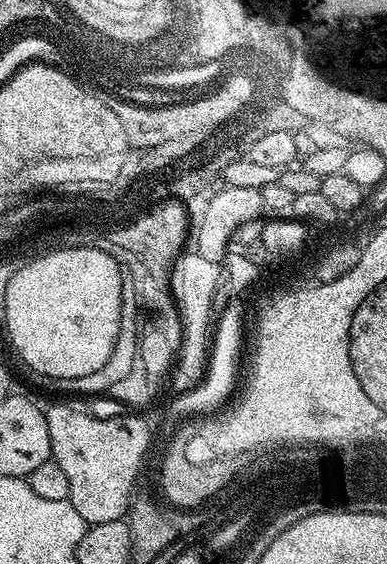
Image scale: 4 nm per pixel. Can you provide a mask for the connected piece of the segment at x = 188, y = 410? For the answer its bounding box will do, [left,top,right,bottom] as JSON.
[168,296,244,422]

